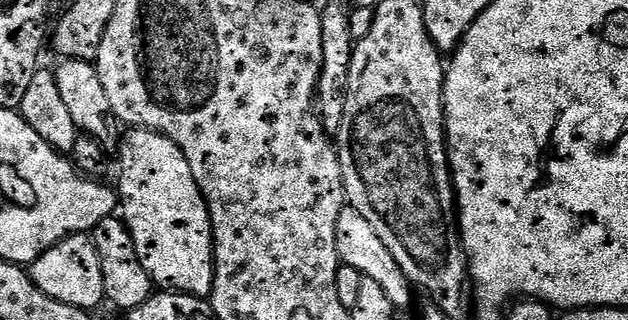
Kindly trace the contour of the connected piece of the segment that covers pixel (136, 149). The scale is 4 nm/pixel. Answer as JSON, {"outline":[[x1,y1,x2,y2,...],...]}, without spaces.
{"outline":[[134,127,123,132,118,144,119,155,118,207,121,212,124,210,122,218,132,234,142,269,146,269,157,288,182,295,211,296,216,272,212,258,212,222,208,203,204,200,202,189,198,189,198,181,194,181,194,172,190,170,190,161,186,161,186,153,182,153,170,137,157,131,147,131,145,127]]}

